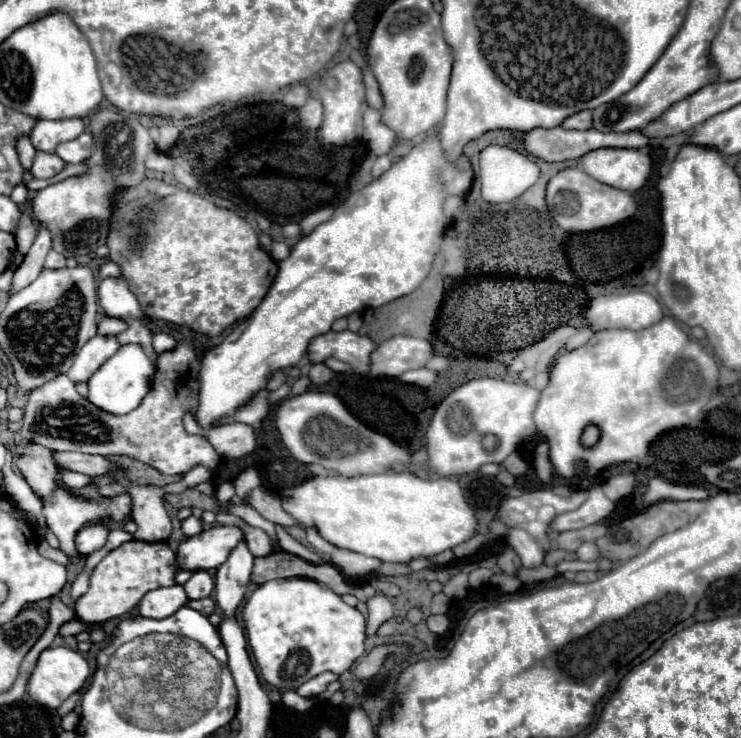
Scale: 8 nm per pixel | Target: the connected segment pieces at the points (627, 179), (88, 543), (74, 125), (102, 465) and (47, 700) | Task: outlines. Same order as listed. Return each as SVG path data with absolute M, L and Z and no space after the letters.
M600 148L580 158L580 168L594 180L626 192L640 190L652 170L650 156L628 148Z
M96 522L96 524L90 524L90 526L84 526L78 534L76 534L76 550L78 554L92 554L96 550L100 550L108 538L108 528L106 524L102 522Z
M80 118L70 120L36 120L36 126L30 132L30 140L36 150L54 152L62 140L72 140L84 132L84 122Z
M54 452L52 454L58 466L72 468L74 472L82 472L88 476L102 476L110 472L118 472L118 466L104 456L90 456L80 452Z
M58 646L58 648L46 648L40 652L38 660L36 660L36 666L30 674L30 680L28 680L28 694L34 702L42 704L42 706L48 706L48 708L58 708L72 692L80 690L84 686L84 682L88 680L90 676L90 668L88 668L88 662L72 648L64 648L64 646Z

